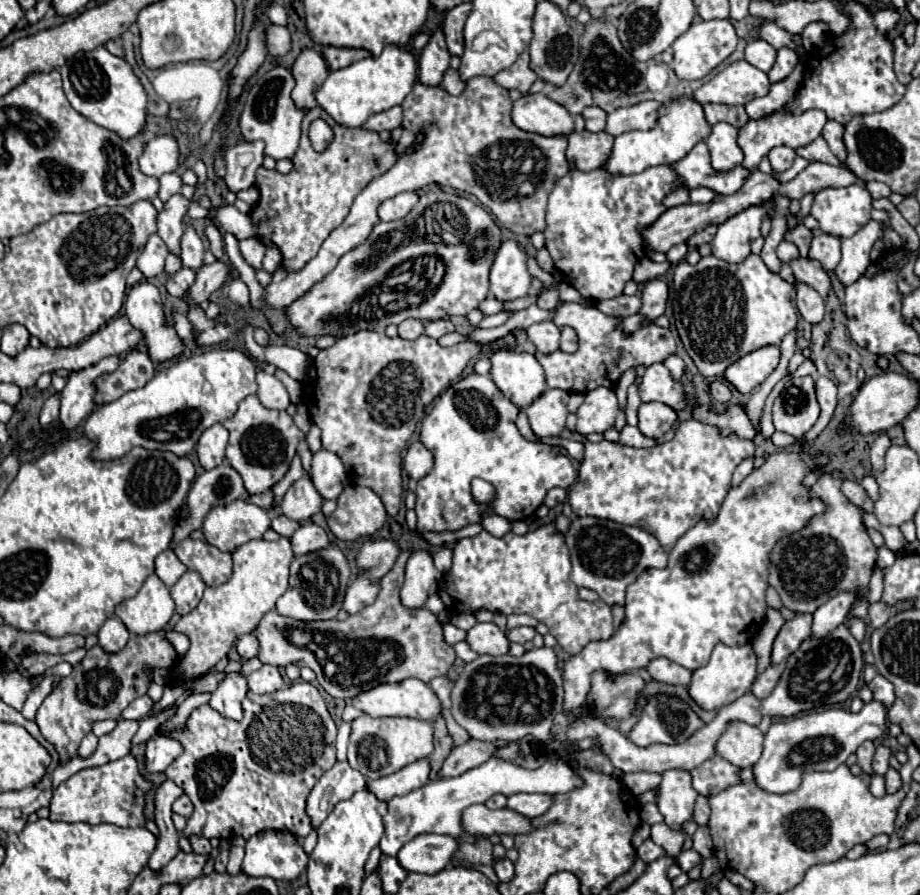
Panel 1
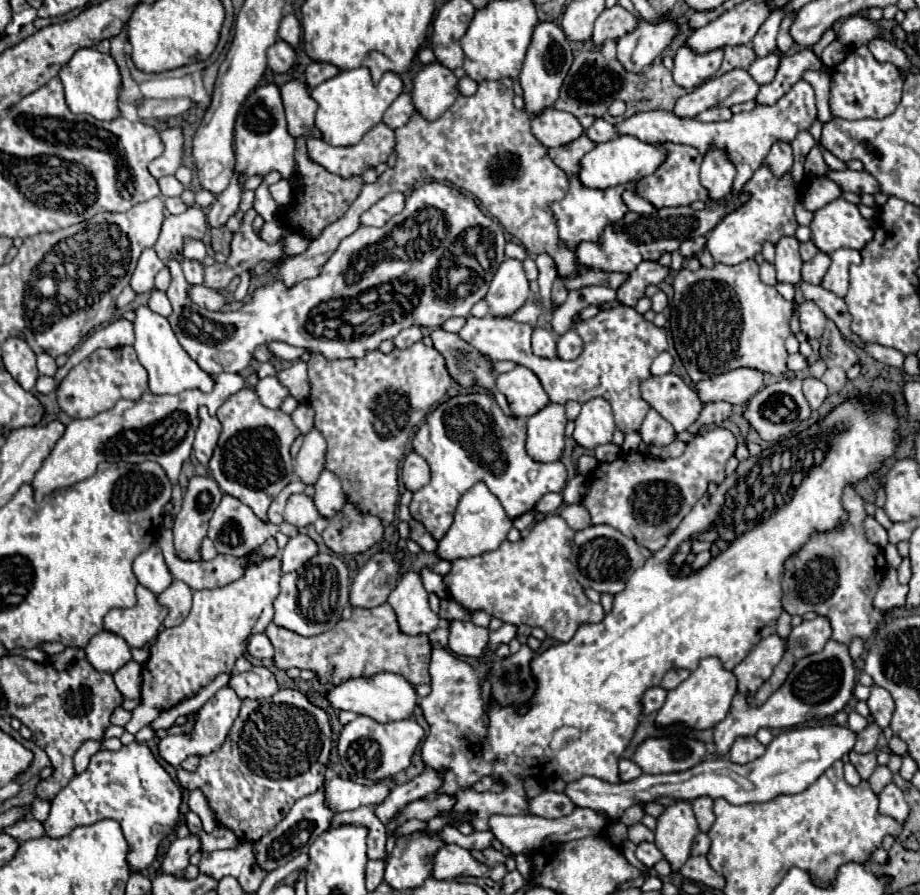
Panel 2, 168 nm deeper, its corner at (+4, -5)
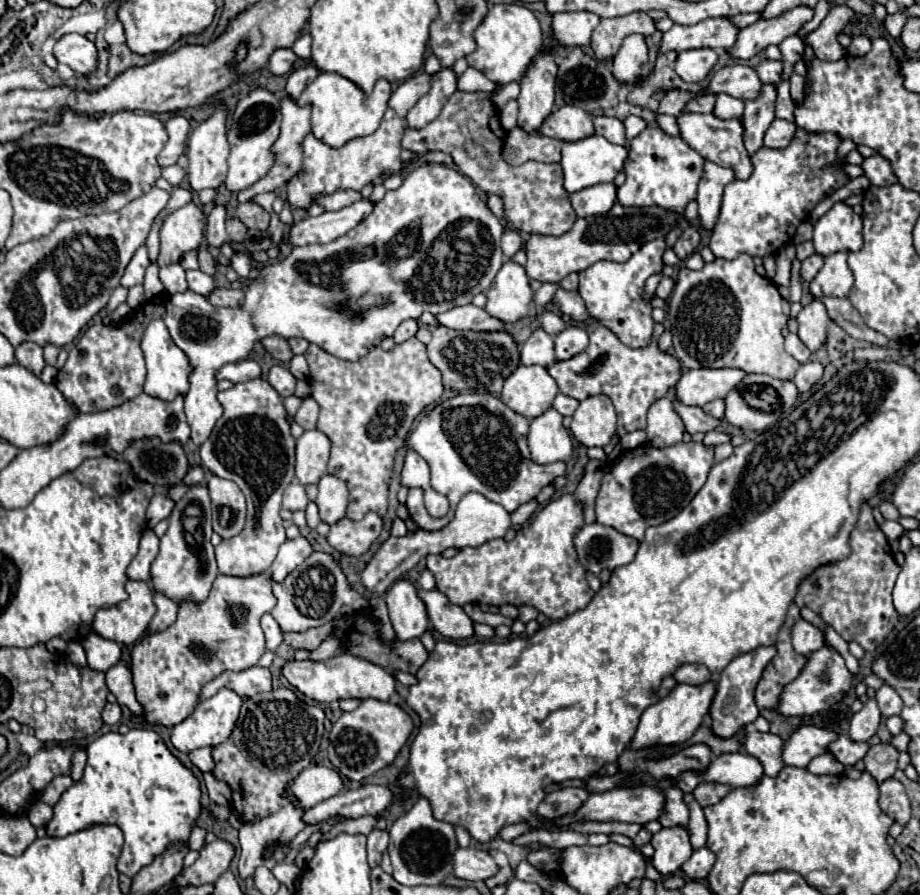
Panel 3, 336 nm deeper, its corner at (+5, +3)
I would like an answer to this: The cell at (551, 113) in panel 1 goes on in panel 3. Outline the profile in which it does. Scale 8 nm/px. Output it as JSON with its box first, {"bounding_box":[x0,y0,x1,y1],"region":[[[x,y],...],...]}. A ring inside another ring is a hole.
{"bounding_box":[540,106,594,142],"region":[[[562,106],[544,120],[540,132],[548,138],[576,142],[594,134],[592,116],[586,110],[580,110],[578,106]]]}

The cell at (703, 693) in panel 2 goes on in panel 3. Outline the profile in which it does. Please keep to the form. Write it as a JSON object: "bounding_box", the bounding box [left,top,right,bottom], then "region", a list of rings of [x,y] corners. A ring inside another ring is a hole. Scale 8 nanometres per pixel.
{"bounding_box":[630,682,716,750],"region":[[[706,682],[702,686],[690,686],[690,684],[678,684],[666,698],[658,700],[656,704],[648,706],[644,710],[644,714],[640,716],[640,724],[636,728],[636,734],[630,742],[632,750],[640,750],[640,748],[650,748],[650,746],[676,746],[676,744],[684,744],[694,732],[696,728],[706,720],[712,698],[716,692],[716,684],[714,682]]]}

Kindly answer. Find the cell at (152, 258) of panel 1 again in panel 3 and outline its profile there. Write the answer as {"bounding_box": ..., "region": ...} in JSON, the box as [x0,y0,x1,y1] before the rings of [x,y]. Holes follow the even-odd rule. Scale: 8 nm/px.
{"bounding_box":[120,246,150,288],"region":[[[140,246],[140,248],[134,252],[130,264],[126,266],[120,284],[122,284],[124,288],[132,288],[132,286],[136,286],[136,284],[142,284],[142,282],[144,282],[144,270],[146,270],[148,264],[150,264],[148,252],[146,252],[144,246]]]}

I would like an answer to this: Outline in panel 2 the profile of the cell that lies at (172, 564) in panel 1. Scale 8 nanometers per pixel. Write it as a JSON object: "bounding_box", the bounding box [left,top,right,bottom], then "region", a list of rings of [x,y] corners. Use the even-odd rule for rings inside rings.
{"bounding_box":[133,544,173,594],"region":[[[153,544],[149,550],[145,550],[143,554],[137,556],[137,560],[133,564],[133,572],[139,580],[139,584],[143,584],[145,588],[149,588],[155,594],[161,594],[173,582],[173,576],[169,572],[169,568],[165,566],[161,548],[157,544]]]}

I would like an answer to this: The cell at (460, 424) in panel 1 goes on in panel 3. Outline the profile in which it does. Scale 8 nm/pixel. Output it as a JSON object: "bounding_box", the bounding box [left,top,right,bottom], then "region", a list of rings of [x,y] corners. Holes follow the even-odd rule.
{"bounding_box":[406,394,564,530],"region":[[[458,394],[440,402],[418,422],[406,444],[428,462],[430,486],[450,500],[450,512],[444,518],[432,518],[424,508],[424,492],[420,488],[410,488],[406,500],[410,518],[422,530],[442,530],[454,518],[458,502],[468,492],[484,494],[484,498],[500,504],[506,512],[514,512],[518,506],[534,500],[556,476],[564,476],[564,462],[540,466],[530,460],[526,446],[528,422],[528,418],[516,414],[492,394]]]}

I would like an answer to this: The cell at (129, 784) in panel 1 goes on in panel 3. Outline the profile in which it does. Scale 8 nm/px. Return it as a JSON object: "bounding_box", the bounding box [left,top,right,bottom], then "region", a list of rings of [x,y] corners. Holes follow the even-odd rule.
{"bounding_box":[46,728,200,876],"region":[[[134,728],[126,736],[118,732],[108,732],[96,738],[86,748],[88,762],[84,768],[84,776],[80,782],[74,782],[60,798],[60,802],[54,806],[54,818],[46,826],[46,834],[52,838],[62,838],[80,830],[86,830],[88,826],[98,824],[116,824],[124,832],[124,848],[122,856],[118,858],[118,872],[126,876],[138,874],[144,866],[152,864],[156,856],[164,854],[168,846],[174,842],[180,842],[188,846],[188,834],[192,832],[200,812],[200,780],[188,770],[164,744],[164,740],[148,728]]]}

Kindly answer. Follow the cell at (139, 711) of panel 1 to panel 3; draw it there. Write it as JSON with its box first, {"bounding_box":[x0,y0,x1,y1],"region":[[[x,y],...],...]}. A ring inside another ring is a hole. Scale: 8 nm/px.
{"bounding_box":[102,704,122,724],"region":[[[106,704],[102,710],[102,722],[104,724],[118,724],[122,716],[122,710],[118,704]]]}

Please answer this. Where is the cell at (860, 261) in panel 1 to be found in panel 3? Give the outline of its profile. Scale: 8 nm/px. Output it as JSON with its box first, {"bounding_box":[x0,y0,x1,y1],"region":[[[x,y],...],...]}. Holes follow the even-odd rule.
{"bounding_box":[810,252,852,298],"region":[[[836,252],[824,258],[824,266],[818,272],[818,276],[810,282],[810,294],[812,298],[824,298],[824,296],[836,296],[846,298],[852,288],[852,270],[848,268],[848,252]]]}

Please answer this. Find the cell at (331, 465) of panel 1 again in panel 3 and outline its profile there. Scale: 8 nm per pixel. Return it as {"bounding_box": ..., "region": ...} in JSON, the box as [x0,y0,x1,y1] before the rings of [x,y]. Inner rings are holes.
{"bounding_box":[318,474,348,524],"region":[[[326,474],[320,484],[318,484],[318,512],[320,512],[320,520],[326,524],[336,524],[340,522],[340,518],[346,516],[346,508],[348,508],[348,488],[342,480],[338,480],[336,476]]]}

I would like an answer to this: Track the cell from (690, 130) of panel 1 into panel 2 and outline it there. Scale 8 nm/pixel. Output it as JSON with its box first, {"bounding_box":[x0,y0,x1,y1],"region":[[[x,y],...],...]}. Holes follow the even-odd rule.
{"bounding_box":[579,136,667,190],"region":[[[617,136],[615,140],[597,144],[589,154],[585,154],[585,158],[581,160],[579,178],[585,186],[603,190],[653,174],[653,170],[657,170],[657,166],[661,166],[665,158],[667,158],[667,150],[661,148],[661,144],[647,144],[633,136]]]}

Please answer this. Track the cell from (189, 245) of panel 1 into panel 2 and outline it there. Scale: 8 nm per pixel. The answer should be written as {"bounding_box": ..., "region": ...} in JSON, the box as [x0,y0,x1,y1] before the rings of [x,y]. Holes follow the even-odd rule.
{"bounding_box":[183,258,203,284],"region":[[[183,258],[183,272],[189,284],[203,284],[203,264],[199,260]]]}

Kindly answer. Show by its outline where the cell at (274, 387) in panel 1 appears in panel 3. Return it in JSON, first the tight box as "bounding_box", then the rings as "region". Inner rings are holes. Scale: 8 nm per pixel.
{"bounding_box":[268,366,296,396],"region":[[[272,366],[268,372],[268,382],[280,396],[292,396],[296,388],[296,378],[290,374],[286,366]]]}

